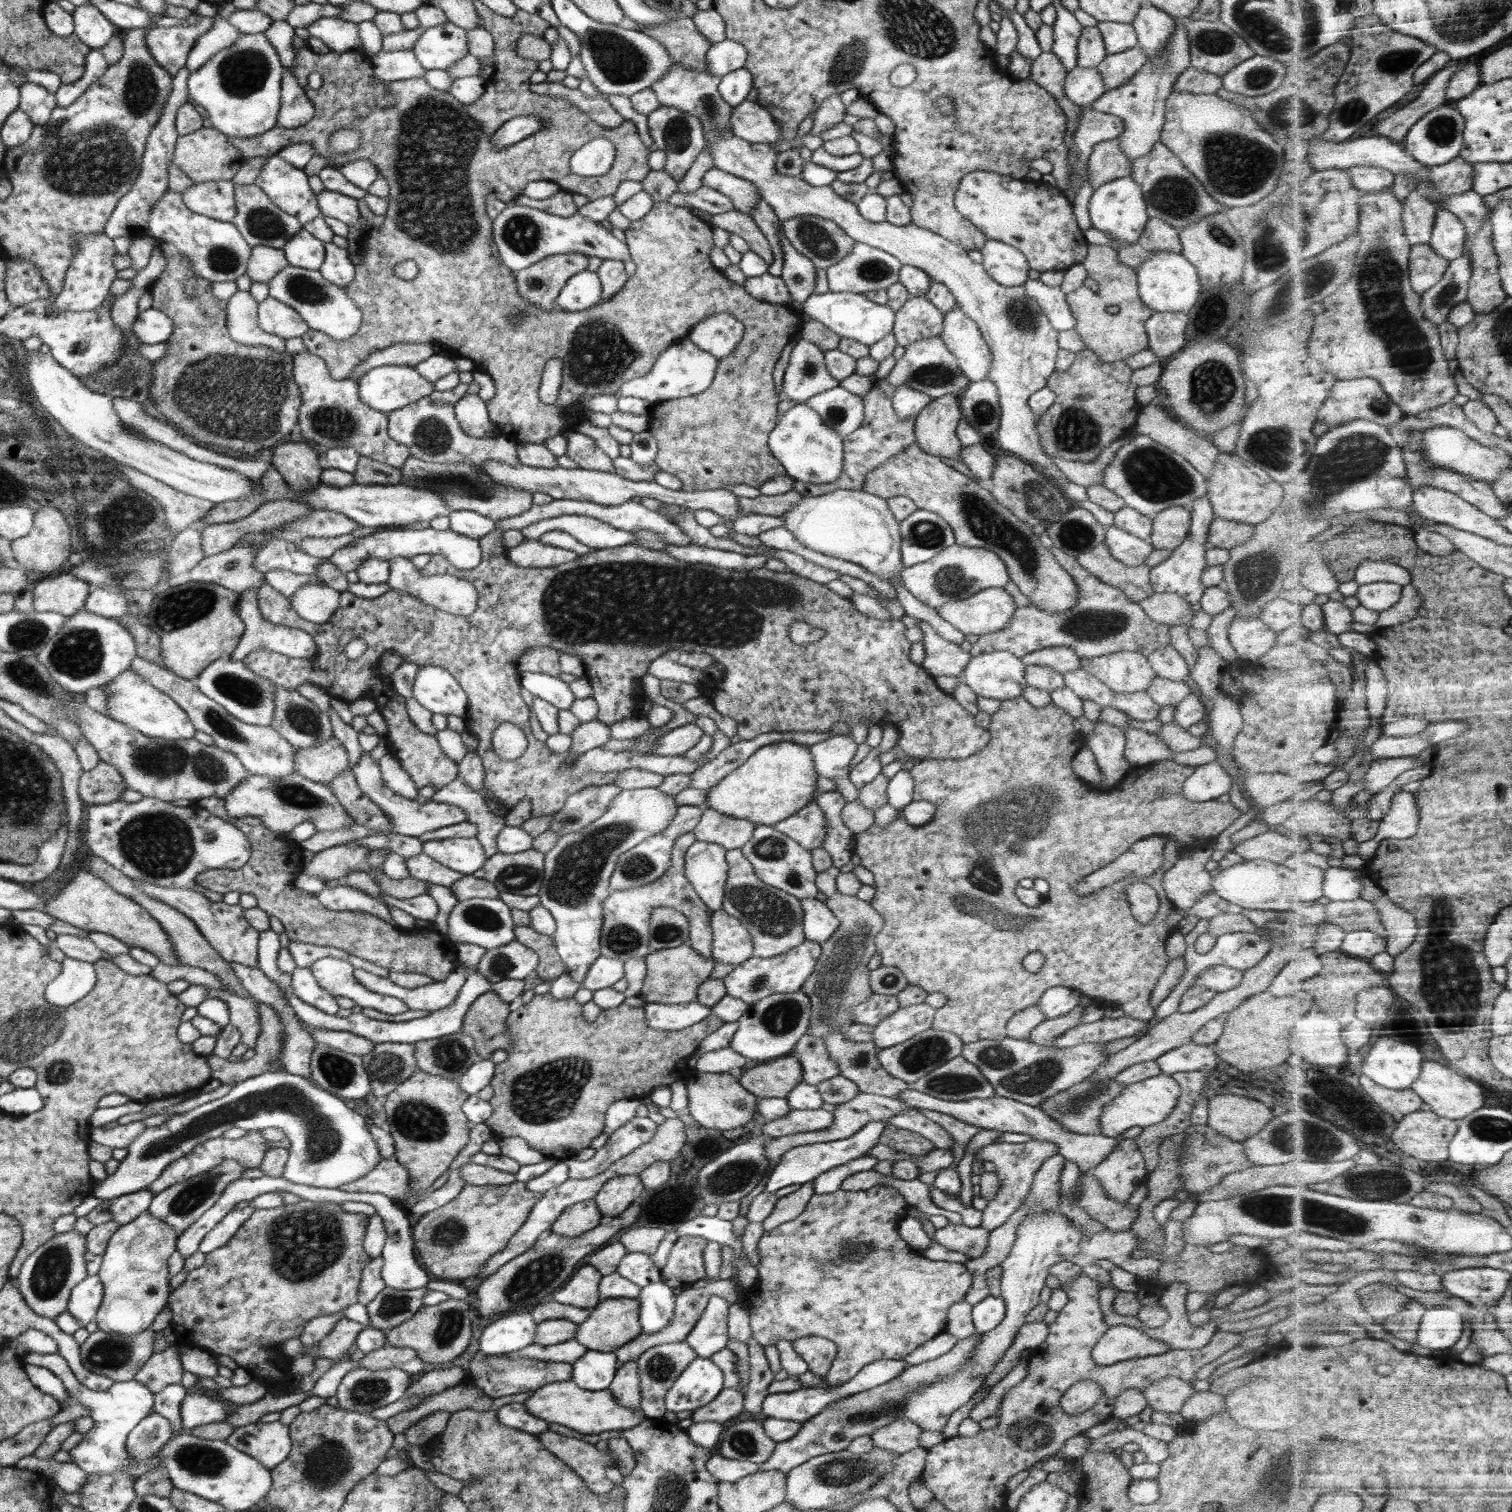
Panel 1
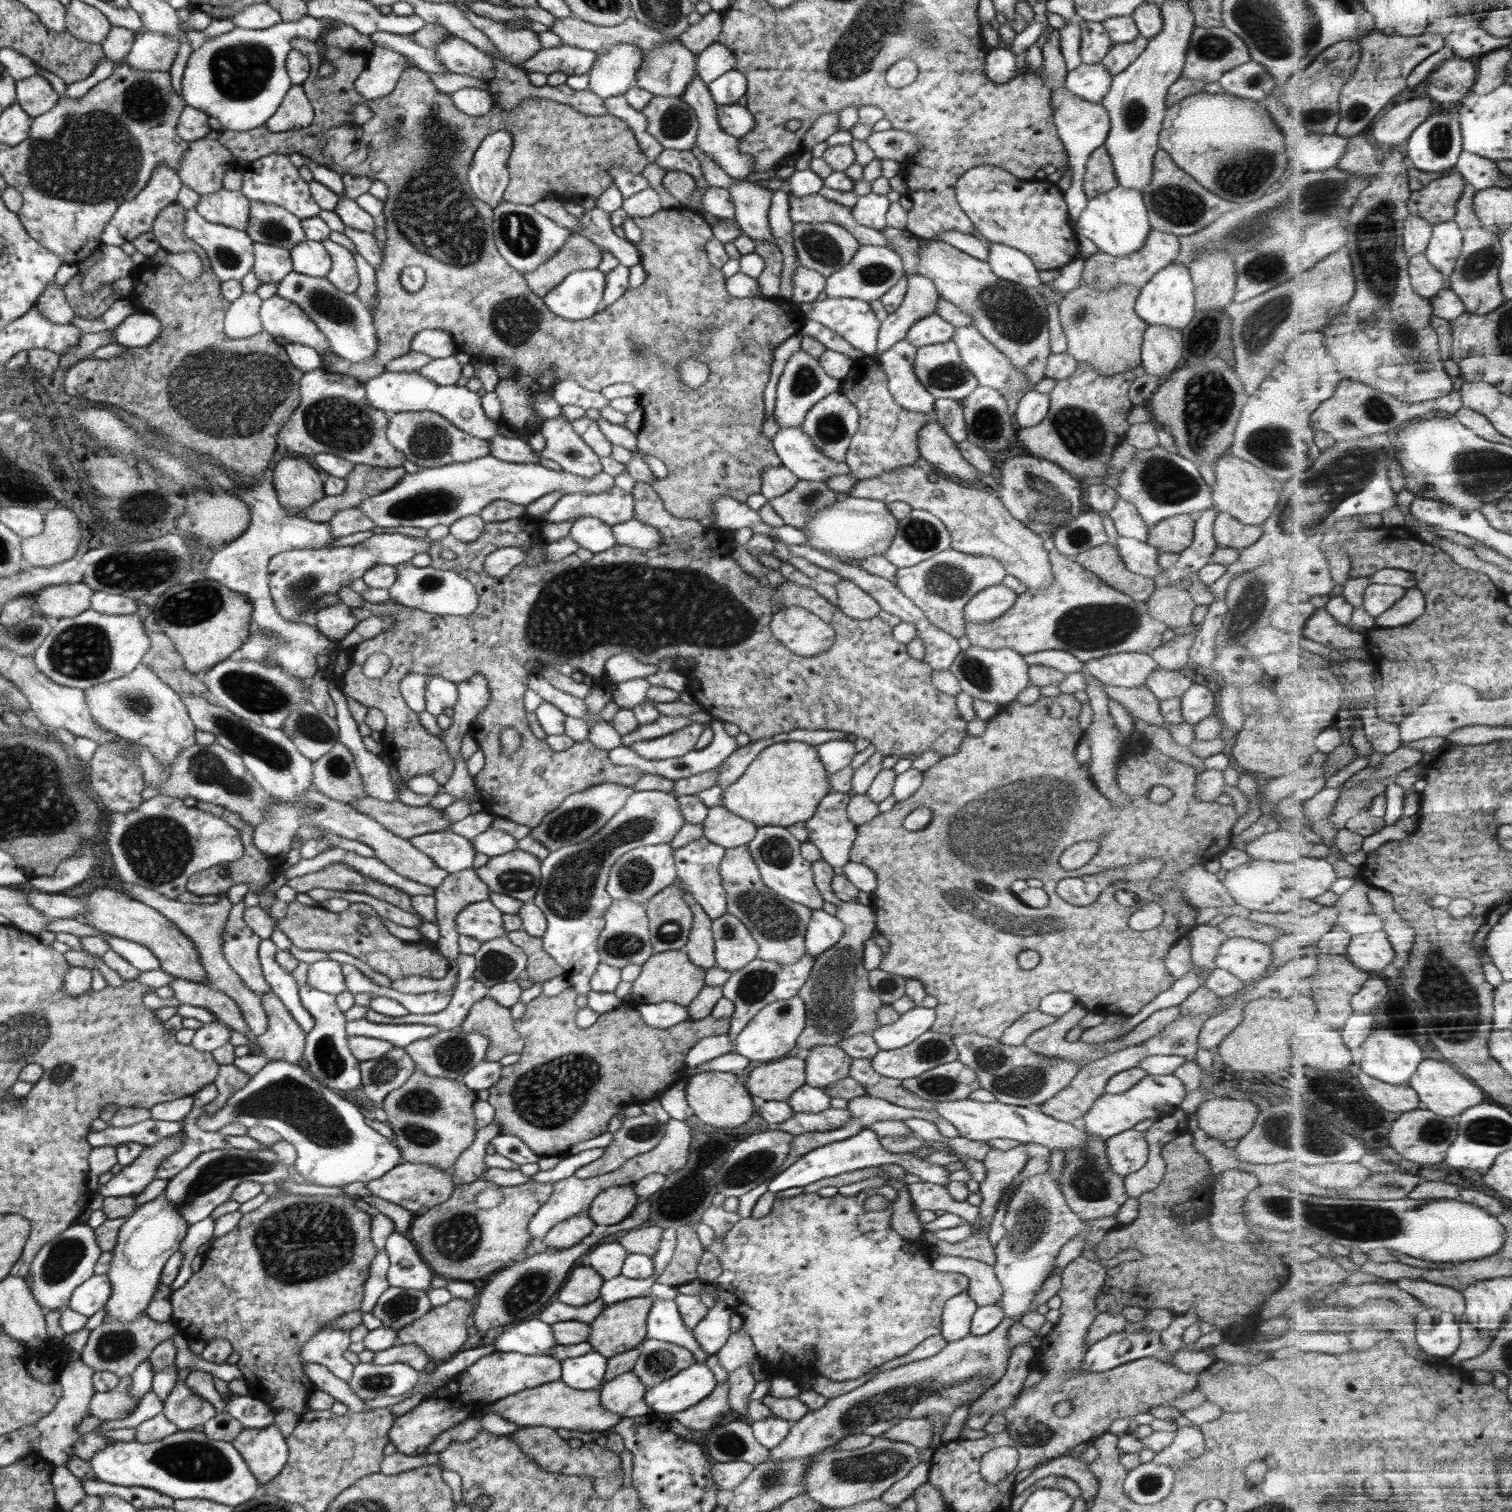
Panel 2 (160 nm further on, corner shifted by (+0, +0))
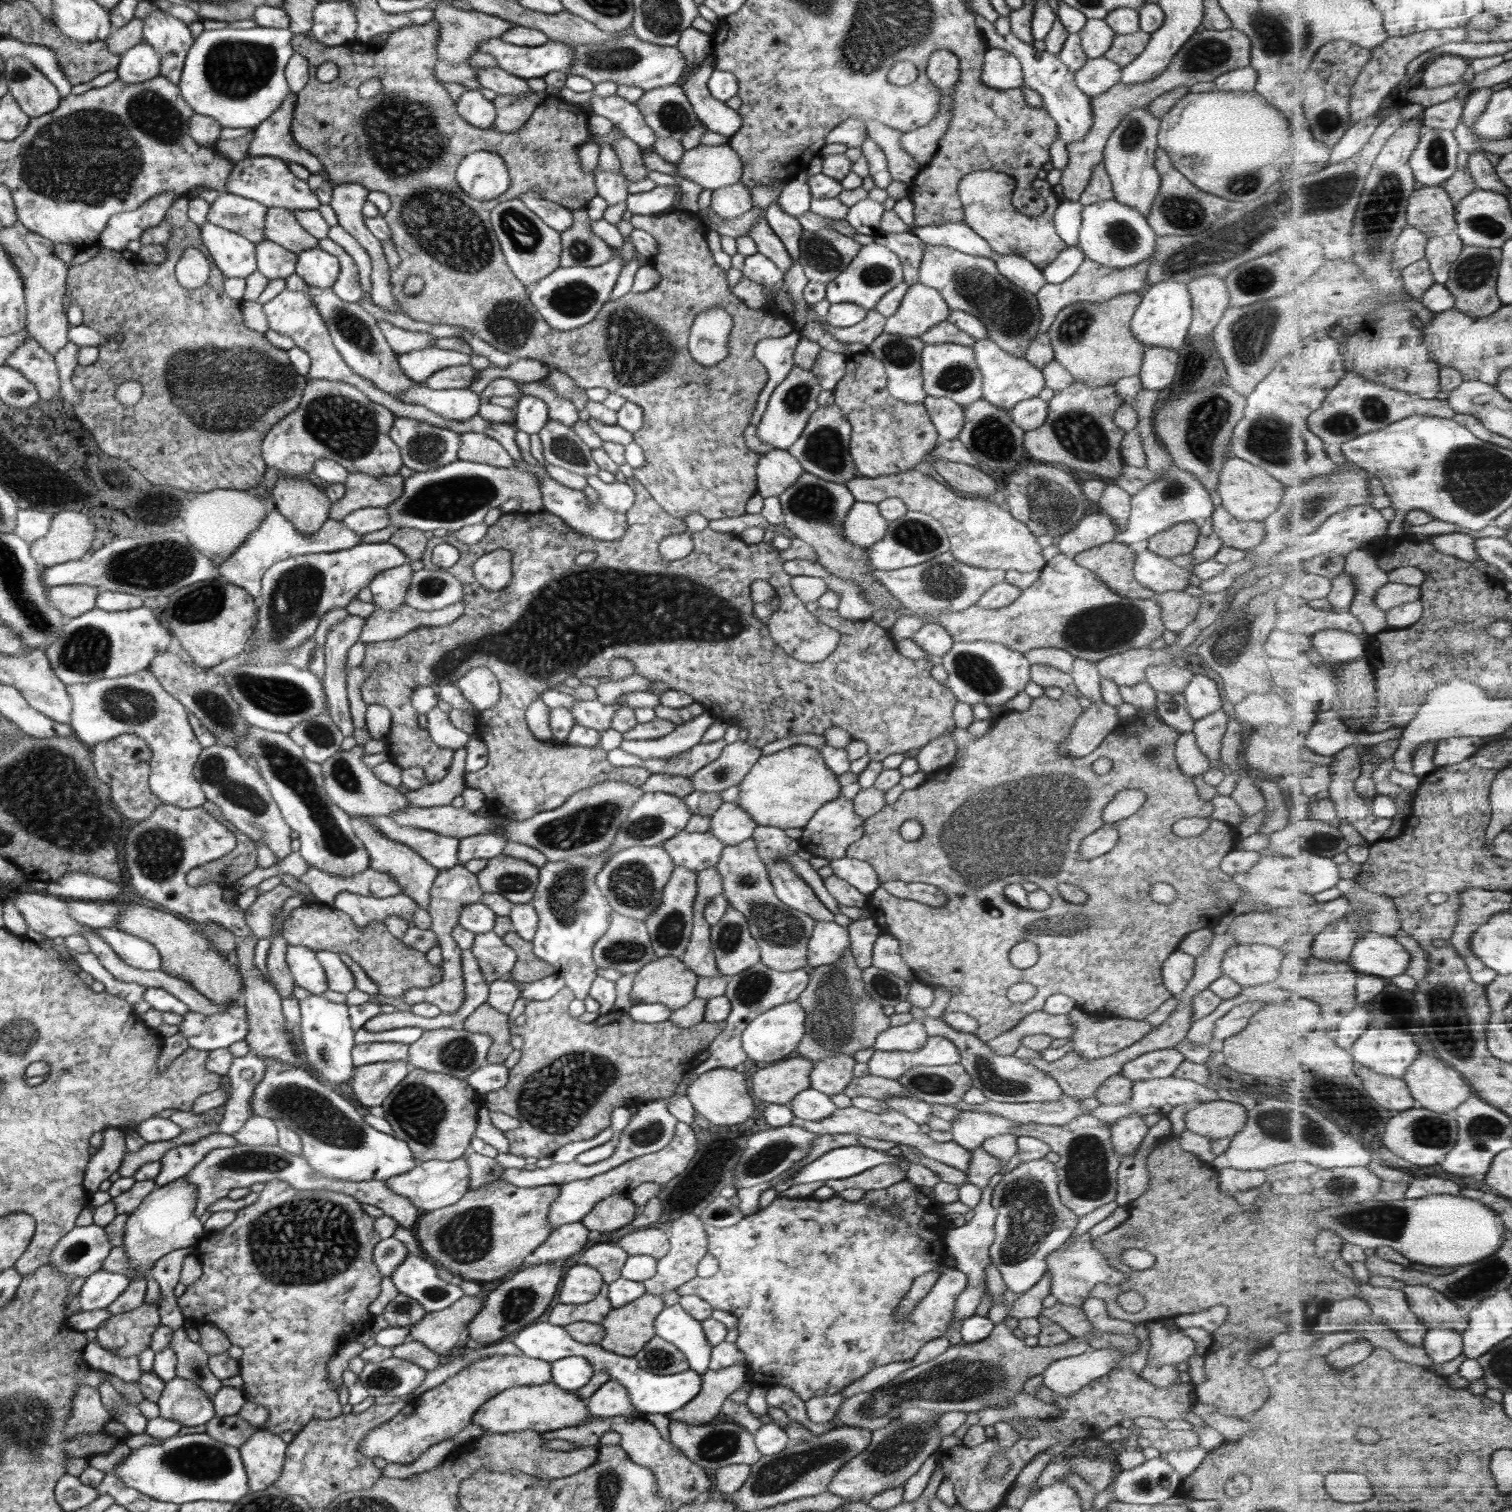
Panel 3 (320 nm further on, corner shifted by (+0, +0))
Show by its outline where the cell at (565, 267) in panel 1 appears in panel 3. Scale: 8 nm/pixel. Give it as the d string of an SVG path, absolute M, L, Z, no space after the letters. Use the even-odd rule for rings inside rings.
M574 210L572 216L574 226L561 234L558 268L596 267L609 262L614 250L592 234L587 211Z

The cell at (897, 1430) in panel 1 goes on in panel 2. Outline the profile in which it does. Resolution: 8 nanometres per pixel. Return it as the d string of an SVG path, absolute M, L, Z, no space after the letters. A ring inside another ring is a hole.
M906 1417L902 1422L895 1424L886 1430L882 1435L884 1438L907 1442L919 1448L919 1450L932 1448L933 1434L935 1433L935 1426L930 1419L922 1418L908 1418Z

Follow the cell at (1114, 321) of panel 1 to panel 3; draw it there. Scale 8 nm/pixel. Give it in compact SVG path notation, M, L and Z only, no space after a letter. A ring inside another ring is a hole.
M1132 292L1102 303L1076 302L1062 309L1047 330L1054 351L1053 360L1064 366L1075 381L1092 388L1138 375L1146 346L1132 334L1130 323L1140 302L1140 294Z

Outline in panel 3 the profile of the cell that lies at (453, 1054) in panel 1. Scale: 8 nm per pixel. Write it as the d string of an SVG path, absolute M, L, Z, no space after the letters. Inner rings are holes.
M462 1027L434 1029L424 1031L416 1042L409 1045L408 1062L411 1067L466 1080L475 1070L488 1063L490 1046L492 1039L487 1034L468 1032Z

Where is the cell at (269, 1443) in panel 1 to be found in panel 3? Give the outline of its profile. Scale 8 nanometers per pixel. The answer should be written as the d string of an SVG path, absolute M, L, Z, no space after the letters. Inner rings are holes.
M258 1428L239 1448L250 1491L258 1492L274 1485L283 1471L287 1444L278 1434Z

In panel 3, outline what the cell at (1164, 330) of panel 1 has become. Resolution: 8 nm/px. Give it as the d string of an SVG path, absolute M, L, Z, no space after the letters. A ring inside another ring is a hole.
M1146 346L1139 373L1142 388L1159 392L1167 390L1175 377L1178 364L1179 351L1161 346Z

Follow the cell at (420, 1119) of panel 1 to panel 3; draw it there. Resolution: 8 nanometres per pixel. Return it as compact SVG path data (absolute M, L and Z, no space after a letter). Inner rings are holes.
M412 1067L406 1078L402 1079L386 1097L382 1106L384 1118L392 1127L392 1135L406 1142L414 1158L418 1161L432 1159L453 1161L470 1151L470 1140L475 1136L477 1116L484 1105L485 1097L480 1095L466 1082L449 1074L435 1073Z

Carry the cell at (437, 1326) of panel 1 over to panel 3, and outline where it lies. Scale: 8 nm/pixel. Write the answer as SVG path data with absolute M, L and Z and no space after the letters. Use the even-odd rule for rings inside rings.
M464 1295L444 1310L428 1312L409 1328L409 1340L421 1342L436 1354L446 1354L456 1346L458 1336L481 1311L482 1305L481 1299Z

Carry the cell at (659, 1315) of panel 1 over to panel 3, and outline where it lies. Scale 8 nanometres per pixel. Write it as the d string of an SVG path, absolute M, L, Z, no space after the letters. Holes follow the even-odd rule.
M680 1303L662 1309L654 1321L654 1332L659 1338L676 1345L694 1372L703 1375L709 1369L712 1346L706 1340L700 1322L694 1320Z

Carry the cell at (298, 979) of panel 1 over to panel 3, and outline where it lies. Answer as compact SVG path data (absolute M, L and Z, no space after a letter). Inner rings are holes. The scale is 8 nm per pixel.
M312 993L299 1001L301 1008L300 1043L304 1046L304 1056L309 1066L324 1082L342 1084L351 1080L356 1066L353 1065L351 1050L355 1047L355 1032L351 1029L348 1005L326 1000L323 995Z

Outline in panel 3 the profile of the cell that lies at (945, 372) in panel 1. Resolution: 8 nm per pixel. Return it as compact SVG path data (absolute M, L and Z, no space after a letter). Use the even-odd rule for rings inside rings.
M954 343L924 345L921 354L923 389L928 396L951 398L964 408L983 398L983 380L976 362L974 349Z

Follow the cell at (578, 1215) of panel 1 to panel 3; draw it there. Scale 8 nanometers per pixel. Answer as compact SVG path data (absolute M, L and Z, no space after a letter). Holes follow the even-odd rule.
M581 1222L566 1224L552 1230L550 1237L538 1246L534 1255L540 1264L565 1262L584 1248L589 1233Z

